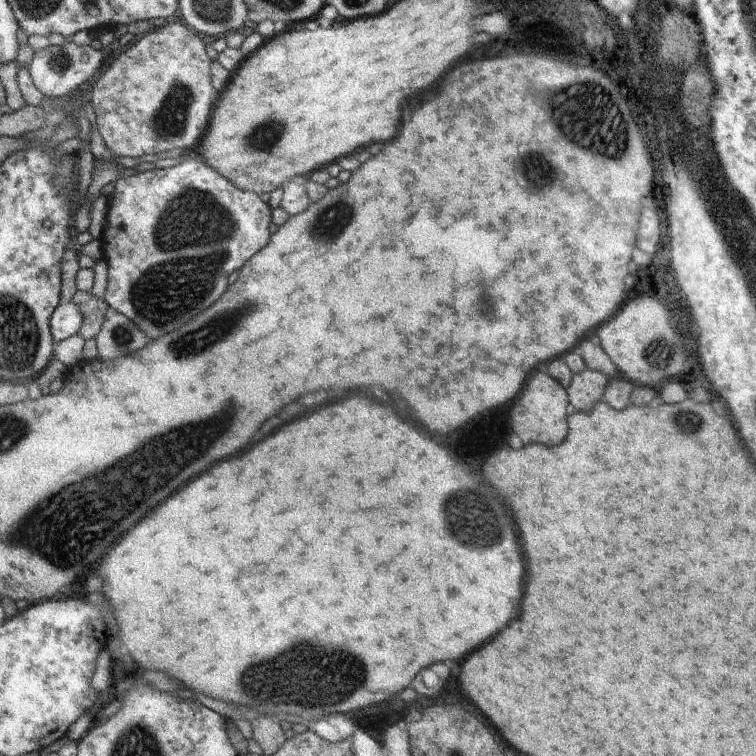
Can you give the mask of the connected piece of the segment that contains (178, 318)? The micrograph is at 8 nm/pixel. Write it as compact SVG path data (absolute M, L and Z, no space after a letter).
M191 154L189 160L183 161L175 167L167 169L155 169L136 173L131 177L120 179L115 186L115 191L110 195L111 209L108 217L107 228L104 231L103 247L105 259L109 264L109 289L105 299L109 304L121 313L127 314L134 319L152 338L162 338L170 330L178 330L192 322L198 314L214 306L228 290L230 290L230 272L238 272L248 264L258 253L263 251L273 237L272 230L272 210L269 203L262 200L260 193L242 190L236 183L220 174L215 168L206 163L199 154Z

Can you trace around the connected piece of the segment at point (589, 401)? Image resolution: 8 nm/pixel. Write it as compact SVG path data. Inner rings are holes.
M588 368L573 374L571 383L565 388L569 396L569 403L575 410L588 412L594 403L602 400L609 377L603 372Z

